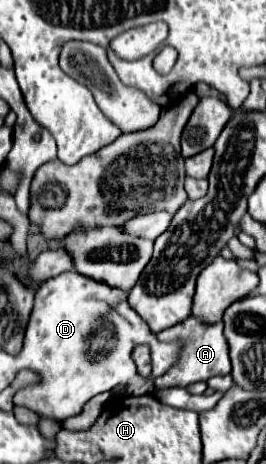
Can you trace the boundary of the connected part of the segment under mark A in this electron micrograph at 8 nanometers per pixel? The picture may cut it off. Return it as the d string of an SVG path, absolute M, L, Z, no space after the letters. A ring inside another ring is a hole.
M191 315L183 323L177 323L175 327L169 327L161 333L157 333L159 341L173 341L173 339L185 339L185 349L177 365L173 365L165 375L155 379L157 389L165 387L187 387L195 381L207 381L215 375L229 375L231 373L231 361L229 361L229 345L223 335L223 321L217 323L205 323L199 317Z

